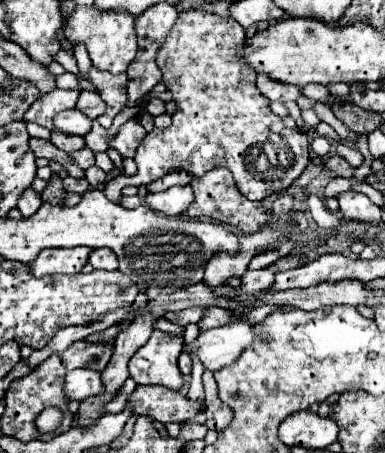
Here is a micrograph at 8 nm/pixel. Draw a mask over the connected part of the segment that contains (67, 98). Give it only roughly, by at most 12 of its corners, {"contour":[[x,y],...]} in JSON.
{"contour":[[53,89],[41,95],[23,121],[53,129],[55,113],[73,109],[79,91]]}

